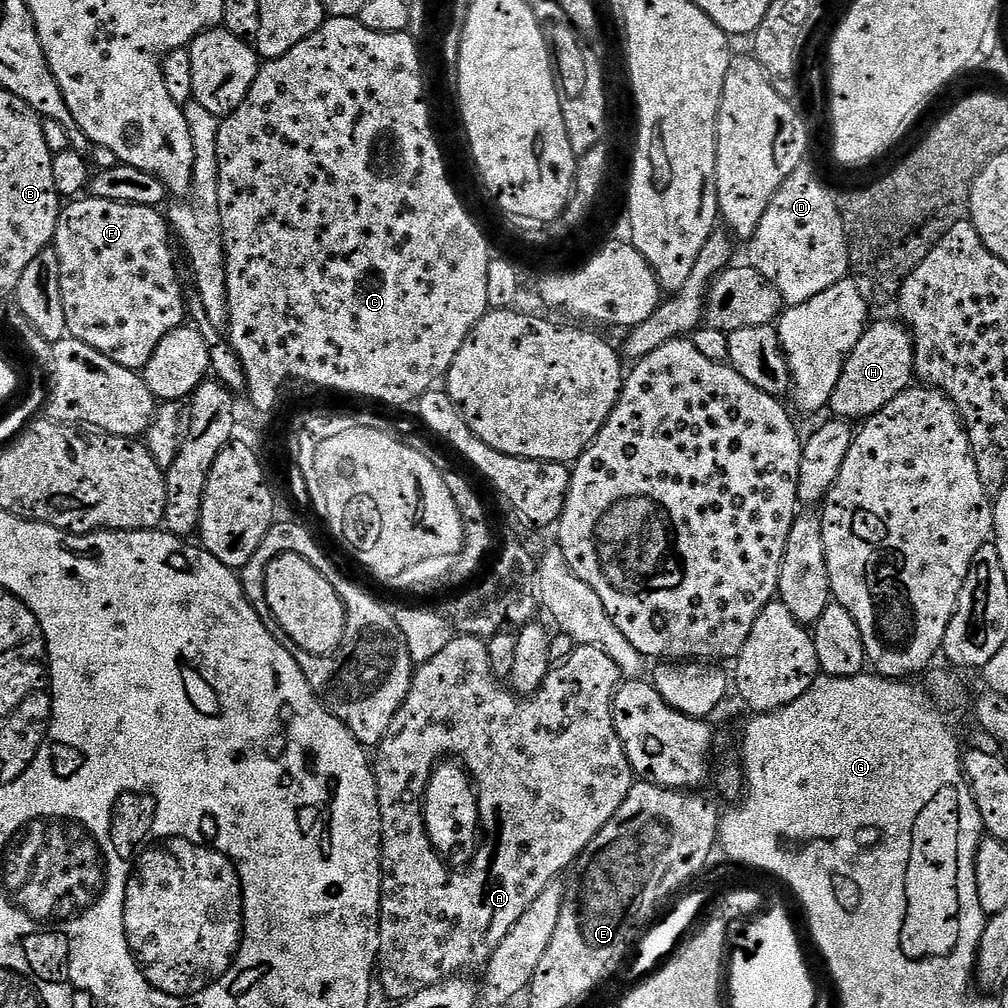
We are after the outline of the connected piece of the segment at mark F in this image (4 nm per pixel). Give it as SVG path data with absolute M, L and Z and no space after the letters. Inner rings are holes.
M94 195L65 203L56 223L54 247L58 254L68 336L86 342L86 346L106 354L118 366L143 370L146 362L150 362L150 354L158 350L158 342L186 320L186 288L180 285L172 242L174 246L165 213L155 207L104 201Z

